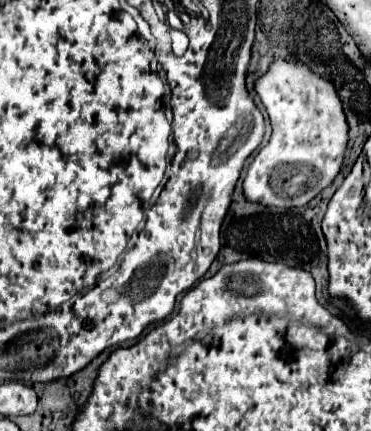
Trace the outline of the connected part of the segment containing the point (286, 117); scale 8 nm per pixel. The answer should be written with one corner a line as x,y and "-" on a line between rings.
275,58
269,70
255,80
255,92
269,114
273,132
269,138
269,144
257,152
257,156
253,158
247,170
247,176
243,180
243,194
249,202
257,202
263,206
275,206
275,208
305,206
337,178
345,160
347,142
349,142
349,124
343,112
339,90
335,82
313,72
303,60

